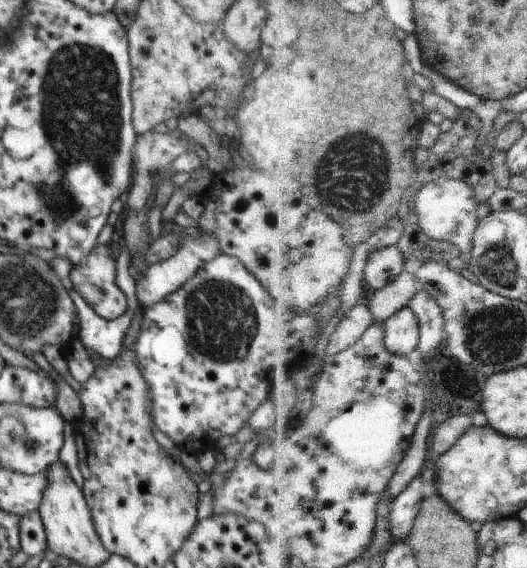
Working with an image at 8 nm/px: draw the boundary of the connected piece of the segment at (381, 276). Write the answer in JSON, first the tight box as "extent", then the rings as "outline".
{"extent":[365,245,407,291],"outline":[[[398,245],[376,251],[371,256],[365,272],[366,282],[376,291],[386,288],[401,277],[405,271],[406,264],[404,263],[407,259]]]}

